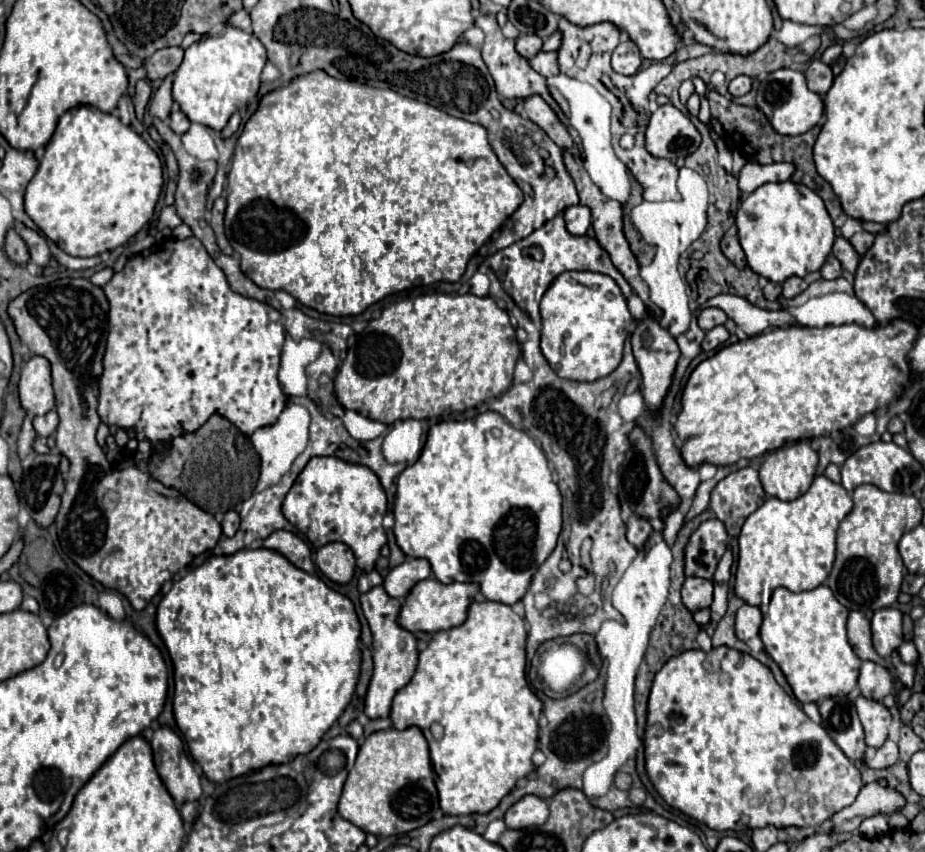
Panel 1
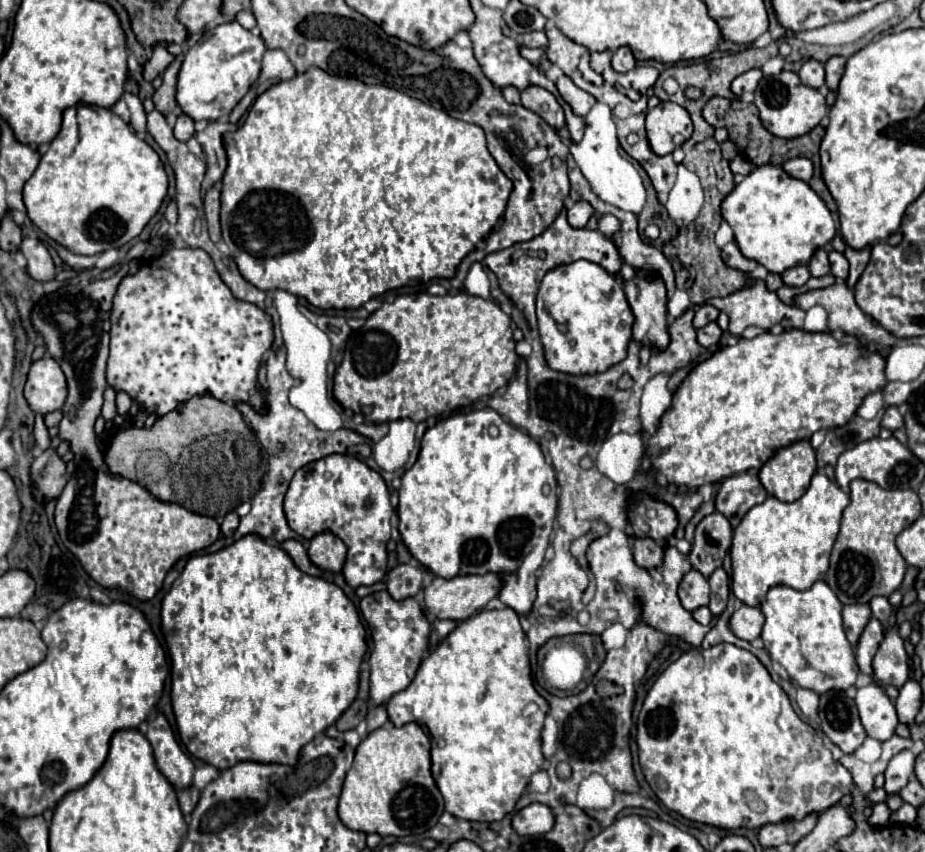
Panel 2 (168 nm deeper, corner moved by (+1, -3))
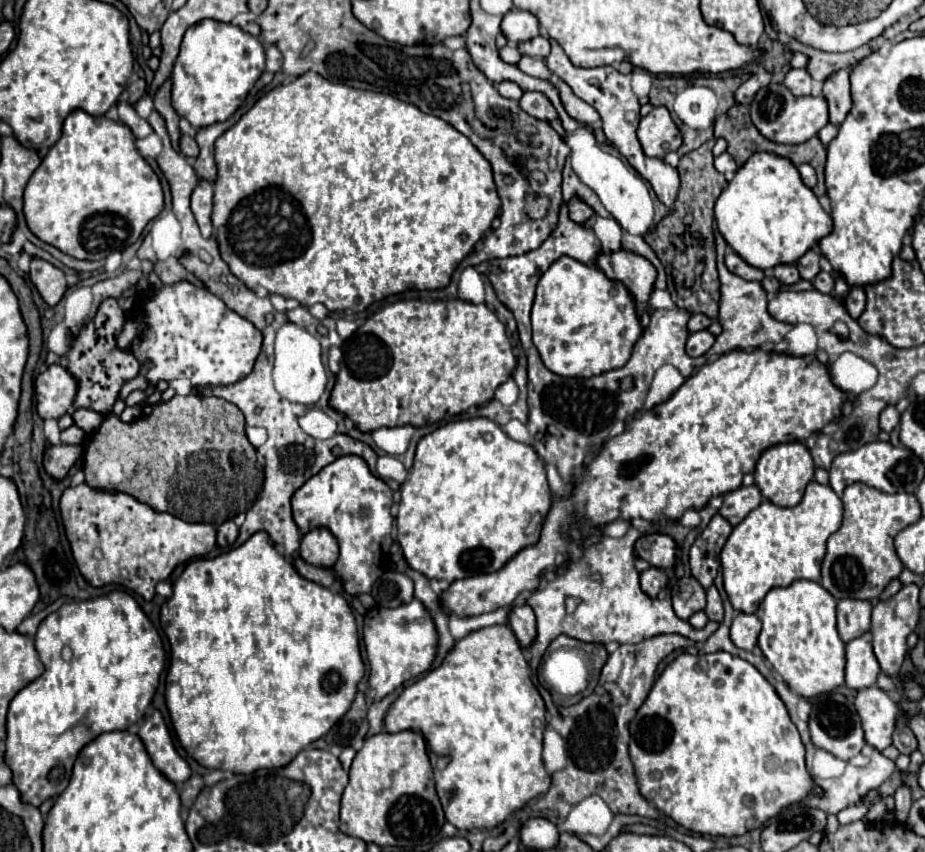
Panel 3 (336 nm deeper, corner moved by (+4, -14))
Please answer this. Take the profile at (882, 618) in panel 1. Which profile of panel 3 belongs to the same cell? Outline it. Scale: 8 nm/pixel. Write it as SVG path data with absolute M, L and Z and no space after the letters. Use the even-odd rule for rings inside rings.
M866 632L846 644L846 686L852 690L870 688L880 674L878 660L872 652L872 634Z

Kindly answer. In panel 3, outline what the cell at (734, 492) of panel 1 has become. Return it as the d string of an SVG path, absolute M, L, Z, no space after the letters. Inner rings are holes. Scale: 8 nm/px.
M756 484L742 486L738 490L732 490L724 496L724 504L720 508L720 514L730 522L730 526L740 524L756 506L760 506L762 494Z

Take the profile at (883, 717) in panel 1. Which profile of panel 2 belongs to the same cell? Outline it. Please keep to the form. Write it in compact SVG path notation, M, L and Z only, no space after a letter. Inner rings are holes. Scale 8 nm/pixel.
M873 679L867 687L857 689L855 703L859 707L861 723L863 723L869 737L879 739L879 741L887 741L895 733L895 727L899 723L897 713L895 713L895 705L887 697L881 683L877 683Z

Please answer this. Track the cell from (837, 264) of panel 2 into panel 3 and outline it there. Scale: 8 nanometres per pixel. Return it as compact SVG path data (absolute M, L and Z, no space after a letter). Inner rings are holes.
M820 272L818 278L814 278L812 282L814 282L814 288L822 294L830 294L834 290L834 278L830 272Z

